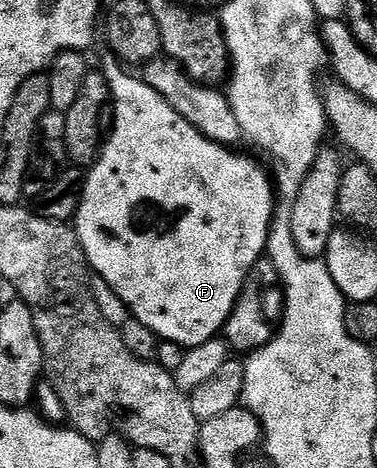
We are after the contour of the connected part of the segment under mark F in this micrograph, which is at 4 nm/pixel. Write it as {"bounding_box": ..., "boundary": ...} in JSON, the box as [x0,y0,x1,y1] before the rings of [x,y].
{"bounding_box":[74,73,278,350],"boundary":[[[116,73],[114,75],[111,74],[110,84],[112,86],[110,132],[107,134],[106,140],[103,142],[100,155],[96,158],[95,165],[91,166],[86,173],[84,198],[81,199],[80,210],[78,210],[74,218],[76,237],[80,240],[80,246],[84,248],[84,258],[88,260],[89,270],[91,270],[95,276],[104,279],[106,283],[113,288],[118,297],[122,299],[122,303],[124,303],[129,309],[131,316],[135,318],[135,320],[140,321],[146,327],[150,327],[150,331],[154,331],[161,341],[173,341],[174,343],[184,346],[185,350],[194,349],[199,347],[200,344],[206,344],[206,342],[211,341],[212,338],[215,338],[217,334],[223,330],[224,324],[228,322],[228,316],[232,313],[232,308],[236,306],[236,300],[239,299],[240,292],[244,289],[246,282],[249,280],[250,274],[248,274],[248,272],[255,267],[256,260],[258,260],[259,257],[263,258],[265,256],[268,248],[268,232],[272,226],[272,215],[276,212],[276,206],[278,204],[278,194],[274,188],[274,182],[270,176],[269,170],[265,168],[265,166],[263,169],[263,167],[260,166],[254,158],[243,157],[242,154],[236,153],[240,151],[233,151],[227,145],[219,145],[210,139],[206,139],[206,135],[202,135],[202,131],[198,131],[190,123],[186,123],[186,119],[182,119],[182,115],[178,115],[178,111],[174,111],[174,107],[170,107],[170,103],[166,103],[166,99],[162,99],[162,95],[158,95],[158,91],[154,91],[154,87],[150,87],[144,82],[144,80],[136,78],[135,81],[135,79],[128,73]]]}

